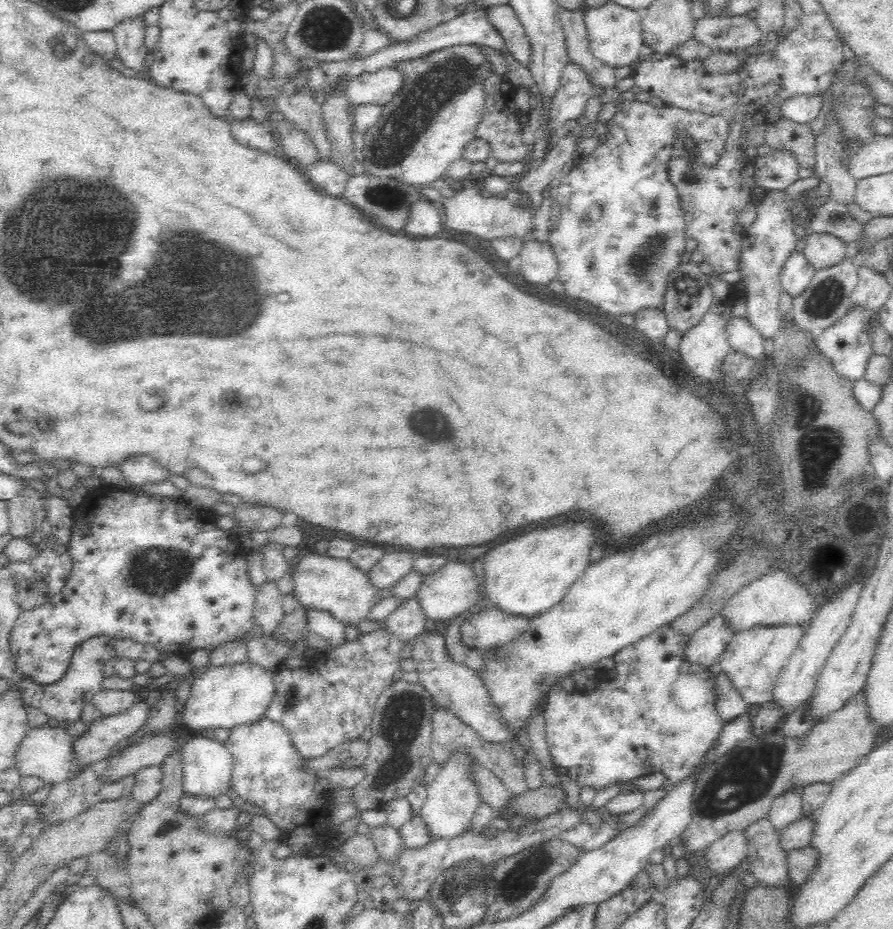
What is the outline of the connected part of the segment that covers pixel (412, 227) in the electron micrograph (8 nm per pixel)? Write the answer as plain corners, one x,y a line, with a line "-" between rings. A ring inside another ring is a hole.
419,195
408,206
408,216
401,232
408,232
409,236
428,237
436,236
440,230
444,229
438,204

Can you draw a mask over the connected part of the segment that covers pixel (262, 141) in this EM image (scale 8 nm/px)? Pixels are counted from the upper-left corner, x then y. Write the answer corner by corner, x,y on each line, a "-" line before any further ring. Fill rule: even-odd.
254,118
229,119
233,137
244,146
260,149
265,153
279,152
267,122
258,123

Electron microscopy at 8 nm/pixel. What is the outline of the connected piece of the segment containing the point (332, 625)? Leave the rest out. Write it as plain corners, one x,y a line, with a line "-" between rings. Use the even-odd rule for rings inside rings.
304,607
304,615
306,631
319,634
331,644
330,647
338,647
346,641
344,635
346,623
338,620
329,610

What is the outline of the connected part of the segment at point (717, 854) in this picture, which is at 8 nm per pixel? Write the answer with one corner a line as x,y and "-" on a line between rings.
742,832
725,834
703,852
704,866
720,878
726,877
746,859
746,837

